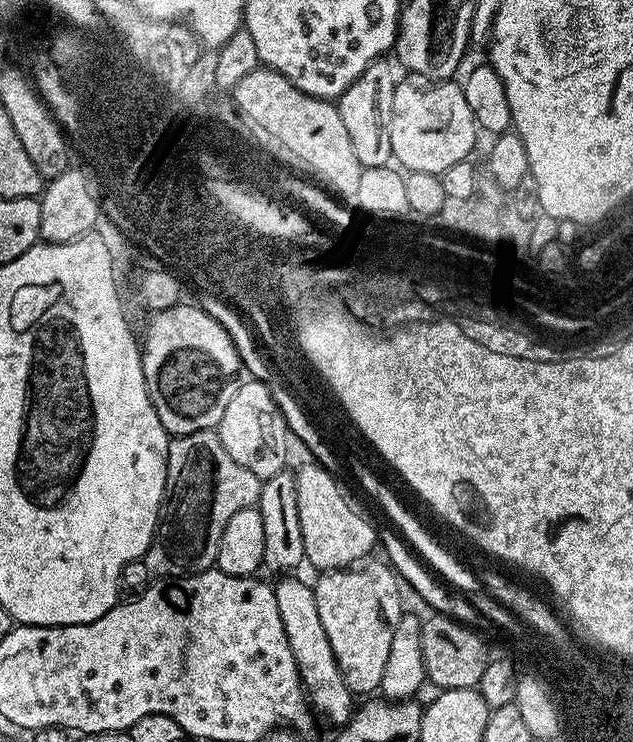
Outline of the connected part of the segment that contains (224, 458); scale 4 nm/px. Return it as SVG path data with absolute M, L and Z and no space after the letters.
M207 428L194 434L171 437L168 441L164 501L160 503L160 517L156 520L152 541L142 557L145 570L152 578L179 578L209 571L216 563L218 542L222 530L226 530L226 522L230 522L236 511L253 507L259 501L261 483L257 476L246 470L246 466L238 466L238 462L226 454L219 431Z

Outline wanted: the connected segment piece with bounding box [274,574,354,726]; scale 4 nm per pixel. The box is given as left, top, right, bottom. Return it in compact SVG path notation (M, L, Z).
M288 574L277 579L274 587L278 598L278 614L282 614L282 626L286 630L286 642L294 654L294 662L300 671L300 682L310 701L311 707L324 720L335 726L344 726L352 719L354 713L353 692L348 689L338 670L334 650L330 650L330 641L326 639L326 630L322 627L322 618L318 618L318 602L311 583L303 584L296 574Z

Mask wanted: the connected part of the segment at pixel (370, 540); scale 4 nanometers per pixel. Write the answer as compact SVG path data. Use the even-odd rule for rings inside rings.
M316 462L309 463L294 472L298 494L298 518L302 522L304 559L309 565L312 563L316 570L355 565L369 555L367 552L372 547L377 547L377 529L372 529L371 522L352 509L351 502L344 497L344 492L333 473Z

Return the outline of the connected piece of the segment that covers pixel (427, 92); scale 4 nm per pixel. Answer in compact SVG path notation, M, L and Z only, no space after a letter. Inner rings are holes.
M401 79L394 90L394 114L390 118L390 146L395 163L408 172L439 174L450 170L454 162L469 159L473 155L472 147L476 144L478 125L470 110L470 102L466 102L464 97L463 87L456 82L432 82L425 86L423 83L408 80Z

